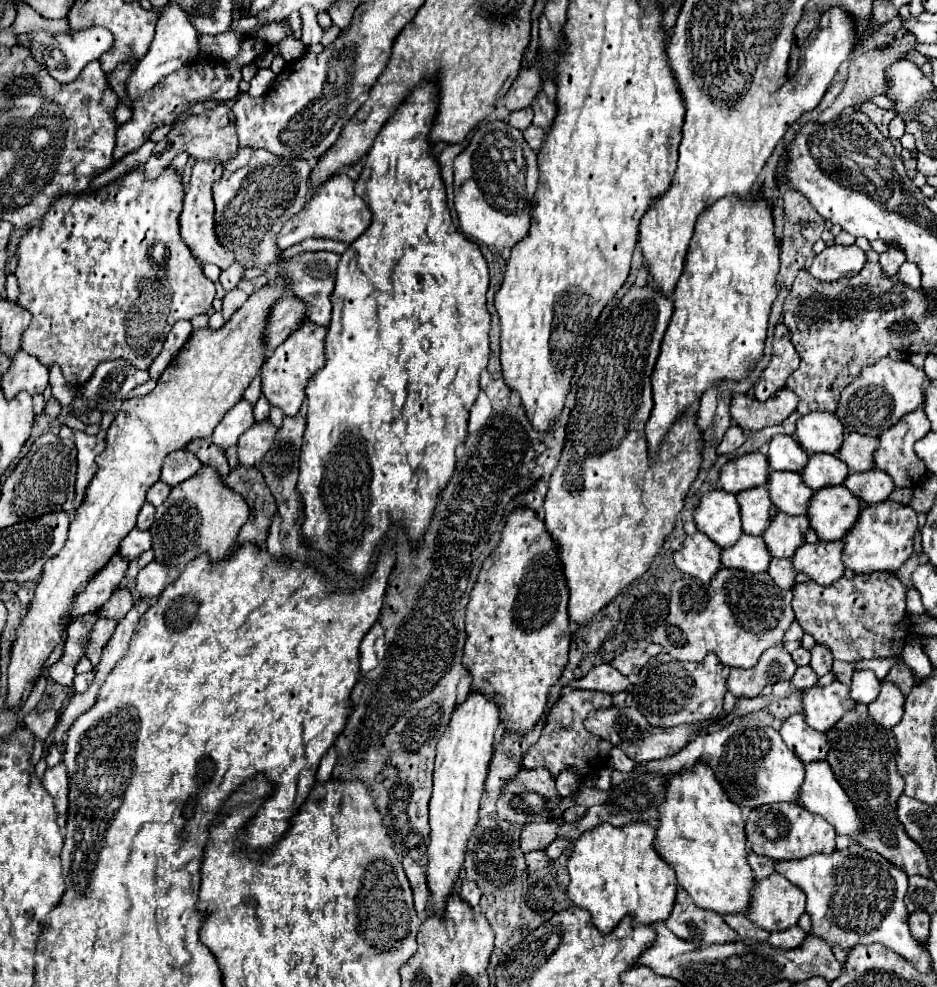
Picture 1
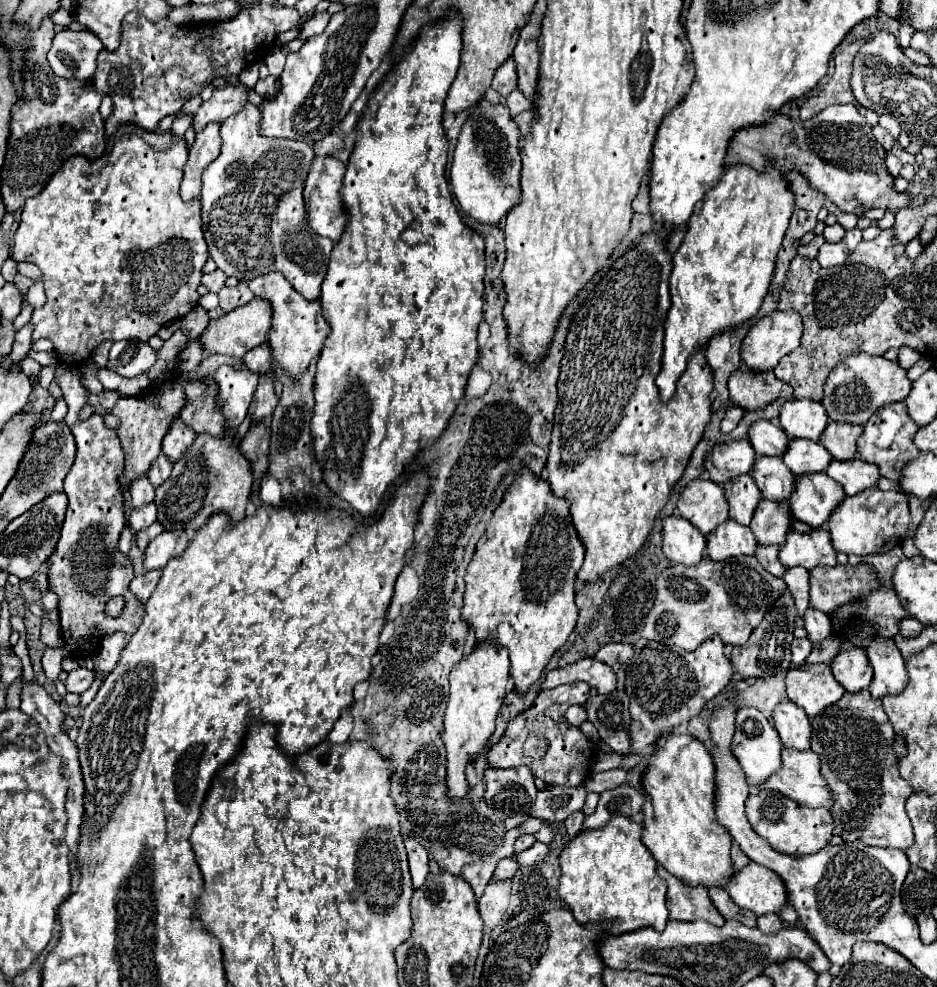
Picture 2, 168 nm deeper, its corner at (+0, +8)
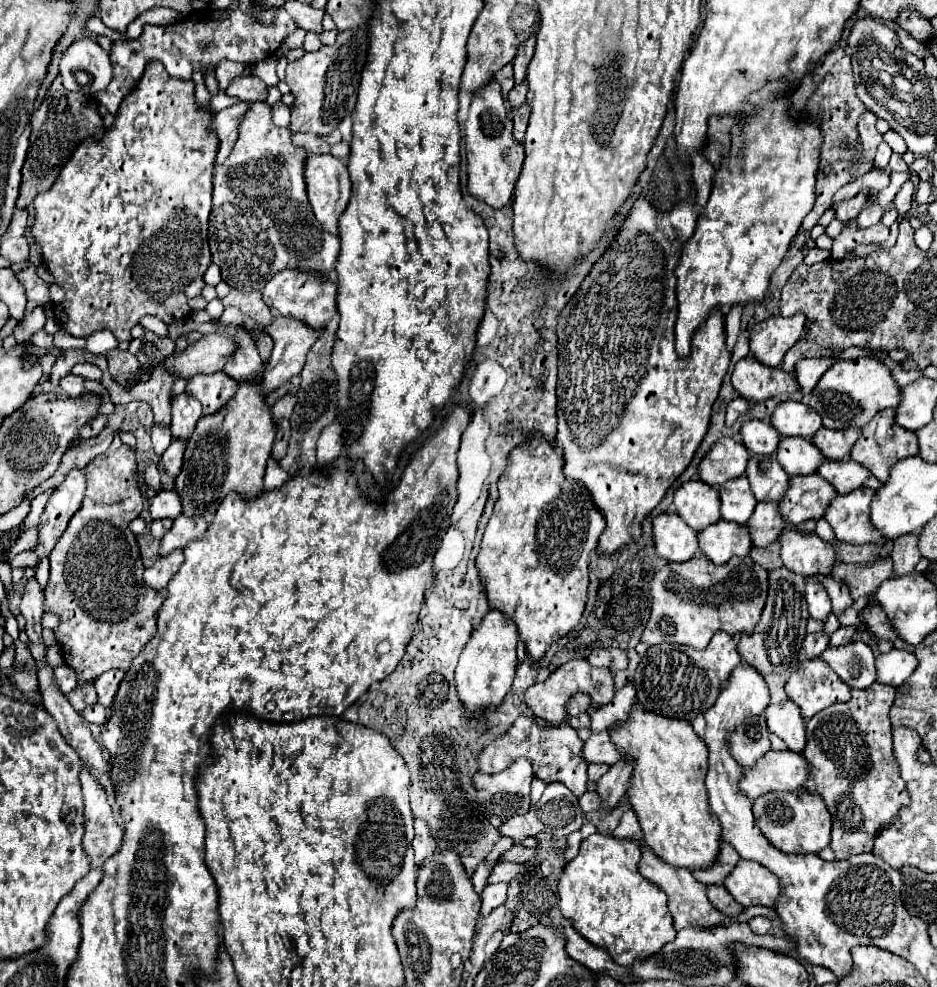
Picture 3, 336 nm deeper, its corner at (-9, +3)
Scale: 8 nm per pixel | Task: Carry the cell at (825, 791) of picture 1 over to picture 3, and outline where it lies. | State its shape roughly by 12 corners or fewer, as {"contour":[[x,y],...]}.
{"contour":[[769,751],[741,775],[751,801],[769,791],[797,791],[807,779],[801,753]]}

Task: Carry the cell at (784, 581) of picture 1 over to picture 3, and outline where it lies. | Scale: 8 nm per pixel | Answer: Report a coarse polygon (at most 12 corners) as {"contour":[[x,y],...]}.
{"contour":[[779,543],[749,551],[757,565],[767,571],[783,567]]}

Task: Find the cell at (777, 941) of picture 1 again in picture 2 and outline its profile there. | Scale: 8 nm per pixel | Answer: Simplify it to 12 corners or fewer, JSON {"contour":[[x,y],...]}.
{"contour":[[764,914],[758,918],[758,930],[776,934],[784,928],[778,914]]}

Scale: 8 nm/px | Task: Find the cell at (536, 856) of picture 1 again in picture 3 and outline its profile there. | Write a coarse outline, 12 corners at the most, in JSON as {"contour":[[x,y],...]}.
{"contour":[[495,883],[481,893],[481,917],[503,905],[507,883]]}

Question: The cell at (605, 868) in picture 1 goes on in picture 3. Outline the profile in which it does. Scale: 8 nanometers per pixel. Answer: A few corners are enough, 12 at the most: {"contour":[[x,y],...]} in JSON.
{"contour":[[595,833],[559,879],[559,911],[621,967],[675,929],[639,875],[639,843]]}

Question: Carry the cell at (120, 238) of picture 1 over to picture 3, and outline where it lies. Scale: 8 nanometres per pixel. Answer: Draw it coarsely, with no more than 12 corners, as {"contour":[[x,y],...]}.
{"contour":[[161,61],[37,195],[73,337],[191,315],[213,113]]}

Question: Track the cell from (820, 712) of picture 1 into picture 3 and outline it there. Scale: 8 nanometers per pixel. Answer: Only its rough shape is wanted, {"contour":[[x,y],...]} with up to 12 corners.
{"contour":[[821,657],[803,661],[785,693],[809,719],[849,701],[845,685]]}

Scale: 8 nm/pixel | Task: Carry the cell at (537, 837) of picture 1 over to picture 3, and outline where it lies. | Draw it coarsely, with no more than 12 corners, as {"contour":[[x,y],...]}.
{"contour":[[513,845],[503,851],[499,861],[527,863],[535,857],[535,849]]}

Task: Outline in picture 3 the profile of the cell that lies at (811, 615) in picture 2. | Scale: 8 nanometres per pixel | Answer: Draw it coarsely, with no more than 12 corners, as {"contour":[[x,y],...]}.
{"contour":[[815,577],[805,579],[809,615],[825,621],[831,599]]}

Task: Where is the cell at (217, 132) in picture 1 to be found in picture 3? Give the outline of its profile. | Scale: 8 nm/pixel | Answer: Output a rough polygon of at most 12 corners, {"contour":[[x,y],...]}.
{"contour":[[255,75],[235,77],[227,95],[243,103],[265,101],[267,85]]}

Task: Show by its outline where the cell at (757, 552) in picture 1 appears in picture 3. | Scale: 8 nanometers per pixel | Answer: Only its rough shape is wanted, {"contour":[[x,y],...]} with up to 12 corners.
{"contour":[[723,519],[697,533],[699,551],[715,565],[753,545],[747,525]]}

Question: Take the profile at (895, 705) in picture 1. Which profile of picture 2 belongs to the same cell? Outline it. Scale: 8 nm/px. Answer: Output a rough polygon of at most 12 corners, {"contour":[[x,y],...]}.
{"contour":[[874,638],[870,694],[894,696],[908,682],[906,662],[892,638]]}

